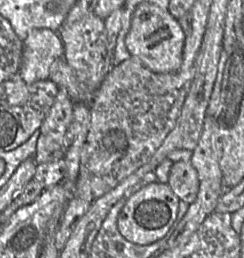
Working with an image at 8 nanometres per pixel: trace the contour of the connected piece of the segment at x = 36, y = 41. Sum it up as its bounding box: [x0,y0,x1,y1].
[18,29,63,84]

